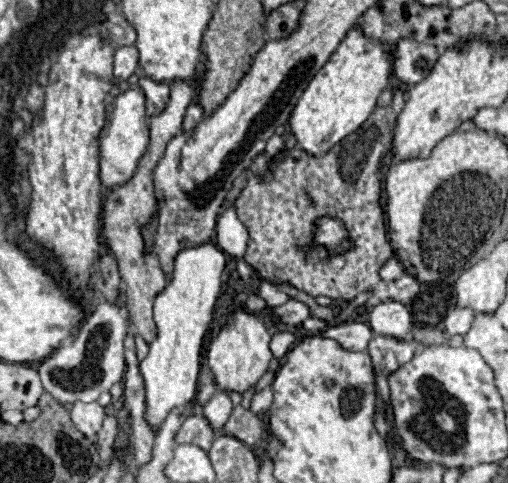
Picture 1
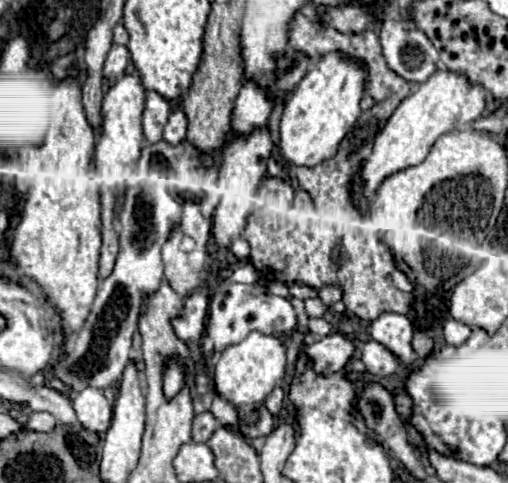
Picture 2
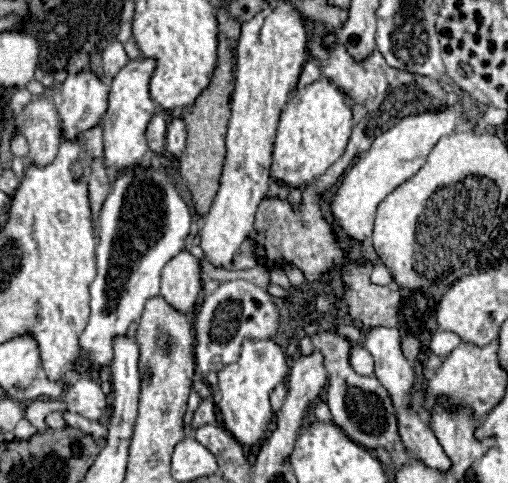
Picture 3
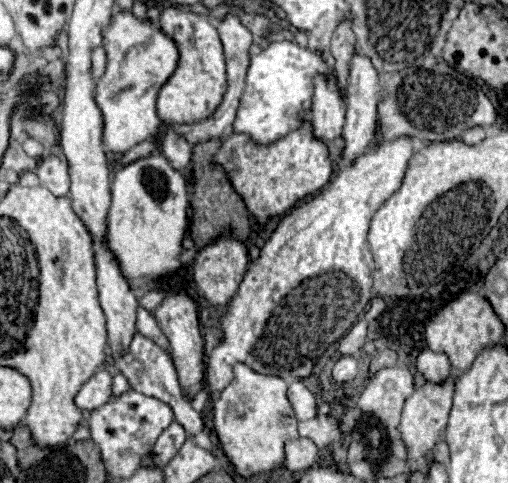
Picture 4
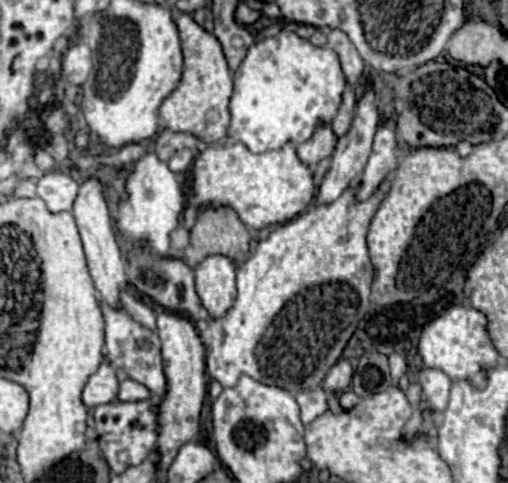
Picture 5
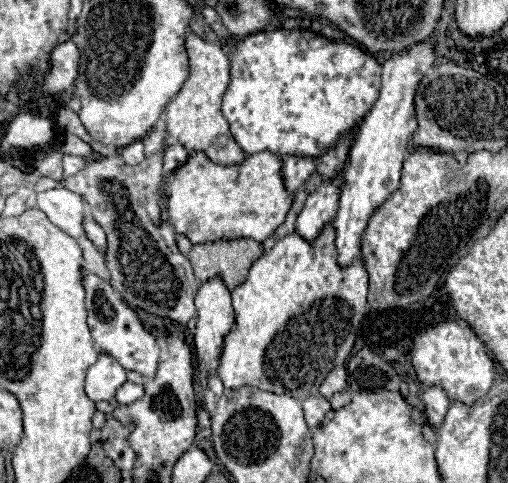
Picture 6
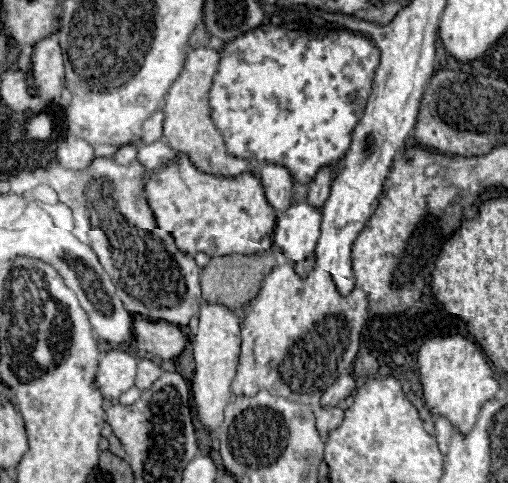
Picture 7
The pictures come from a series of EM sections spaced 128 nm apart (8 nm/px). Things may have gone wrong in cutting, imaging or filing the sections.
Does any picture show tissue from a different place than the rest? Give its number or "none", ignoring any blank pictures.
none

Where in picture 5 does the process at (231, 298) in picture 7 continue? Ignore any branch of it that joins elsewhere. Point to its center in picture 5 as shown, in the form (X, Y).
(219, 231)

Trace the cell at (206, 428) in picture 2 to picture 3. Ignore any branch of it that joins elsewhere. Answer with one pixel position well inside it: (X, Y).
(206, 414)

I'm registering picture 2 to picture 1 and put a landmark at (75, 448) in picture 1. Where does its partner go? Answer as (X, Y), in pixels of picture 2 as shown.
(80, 449)

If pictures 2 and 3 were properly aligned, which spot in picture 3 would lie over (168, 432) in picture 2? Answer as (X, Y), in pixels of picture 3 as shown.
(163, 431)

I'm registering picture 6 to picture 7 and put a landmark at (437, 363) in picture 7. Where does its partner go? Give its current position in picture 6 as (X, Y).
(430, 362)

